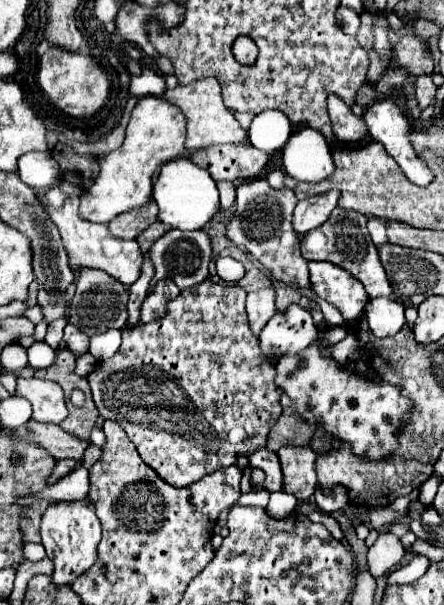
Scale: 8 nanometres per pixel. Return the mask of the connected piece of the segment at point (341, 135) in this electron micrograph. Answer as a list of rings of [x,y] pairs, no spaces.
[[[330,97],[328,99],[328,113],[330,113],[330,121],[332,121],[332,131],[338,141],[356,143],[368,133],[364,119],[356,117],[342,99]]]

